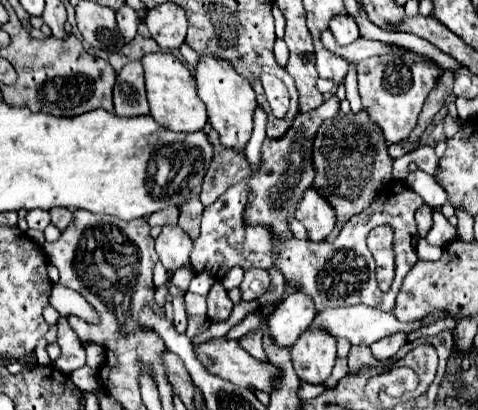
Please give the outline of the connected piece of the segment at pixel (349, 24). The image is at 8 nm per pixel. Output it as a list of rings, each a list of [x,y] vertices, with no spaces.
[[[335,16],[331,20],[331,26],[329,26],[337,38],[339,44],[351,44],[353,40],[359,38],[359,28],[355,24],[355,20],[351,16]]]

